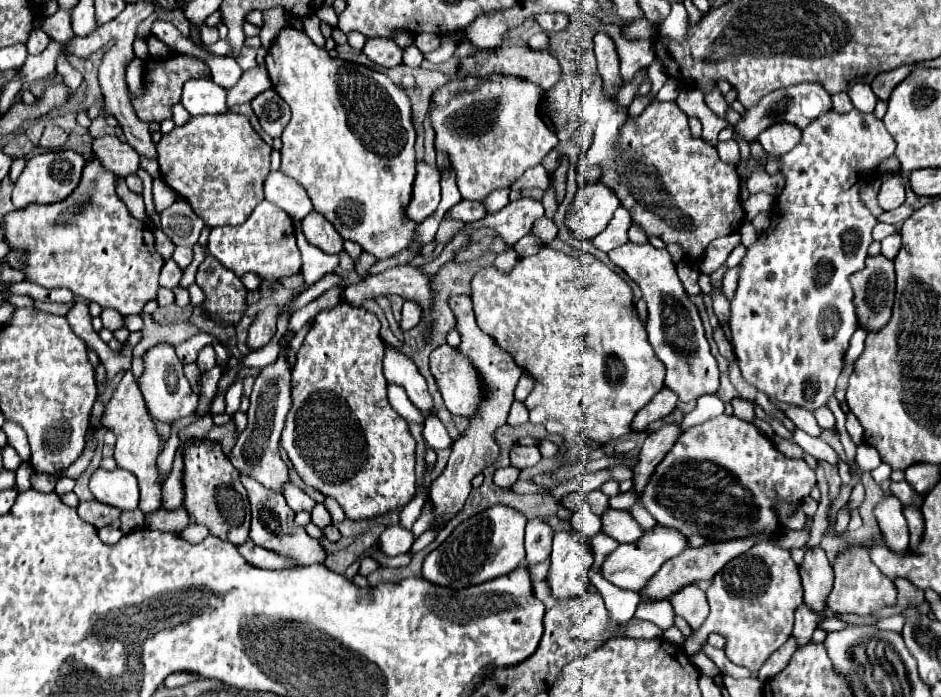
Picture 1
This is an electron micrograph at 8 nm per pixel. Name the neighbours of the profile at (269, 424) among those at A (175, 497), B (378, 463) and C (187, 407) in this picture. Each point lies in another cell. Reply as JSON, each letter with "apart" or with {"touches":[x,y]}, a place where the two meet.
{"A":"apart","B":{"touches":[290,406]},"C":"apart"}

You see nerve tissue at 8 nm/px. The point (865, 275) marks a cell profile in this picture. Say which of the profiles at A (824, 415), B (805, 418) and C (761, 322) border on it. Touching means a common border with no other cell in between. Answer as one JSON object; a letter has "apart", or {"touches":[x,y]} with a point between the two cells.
{"A":"apart","B":"apart","C":{"touches":[853,291]}}

